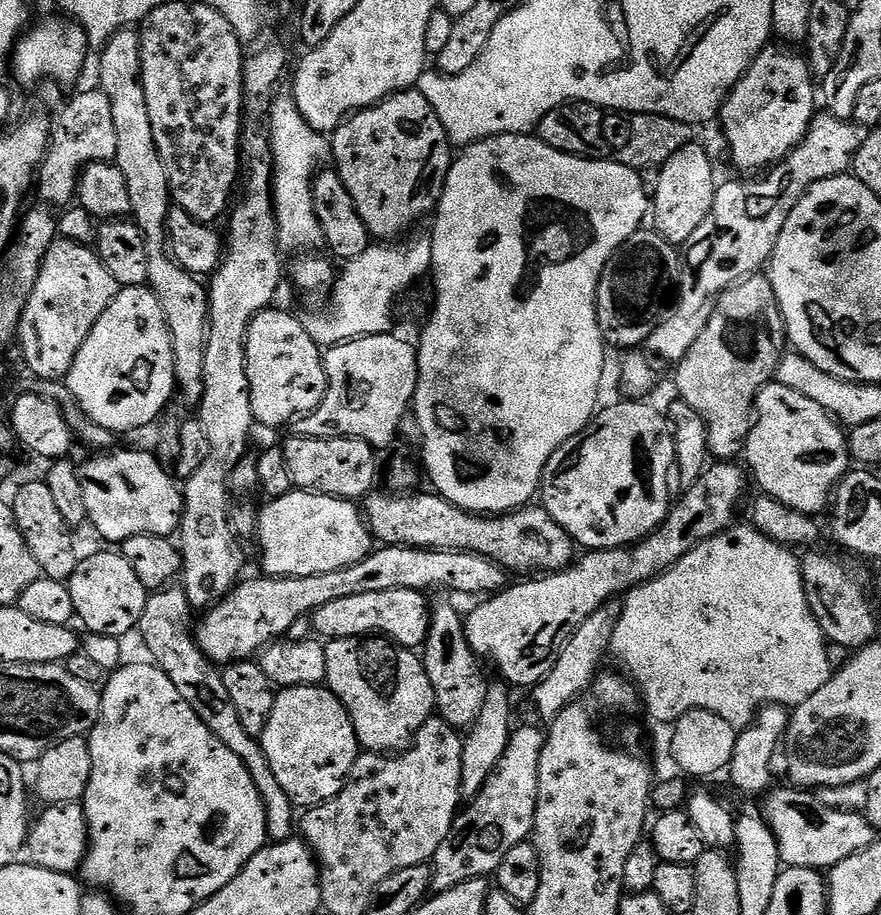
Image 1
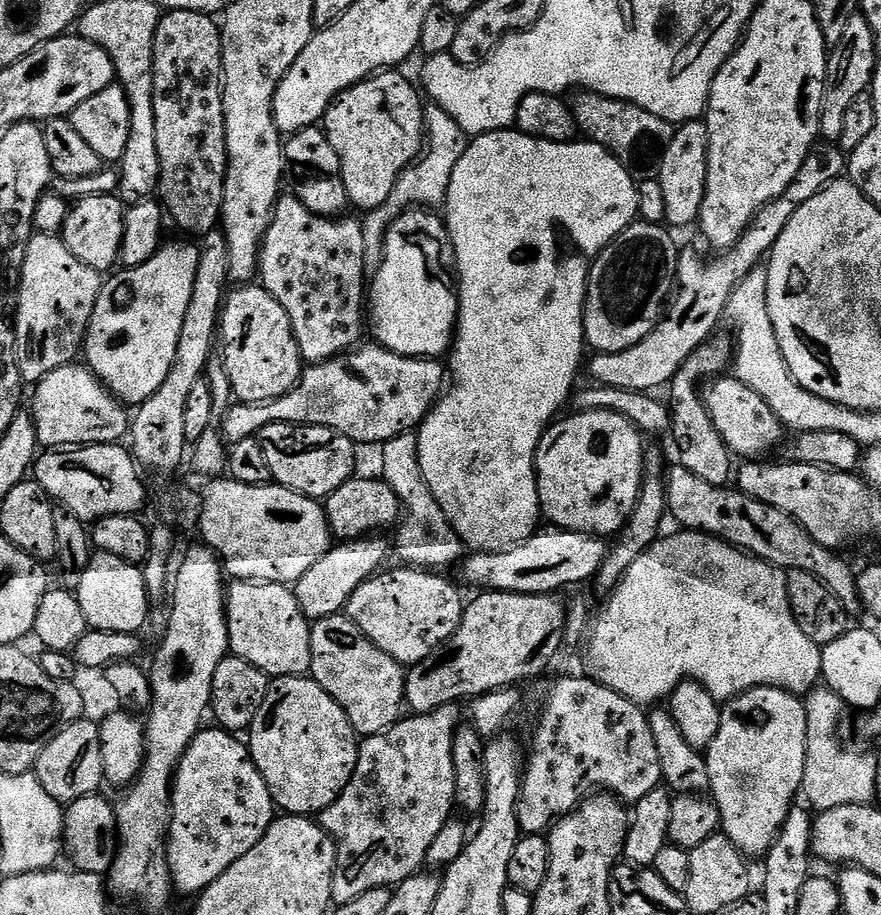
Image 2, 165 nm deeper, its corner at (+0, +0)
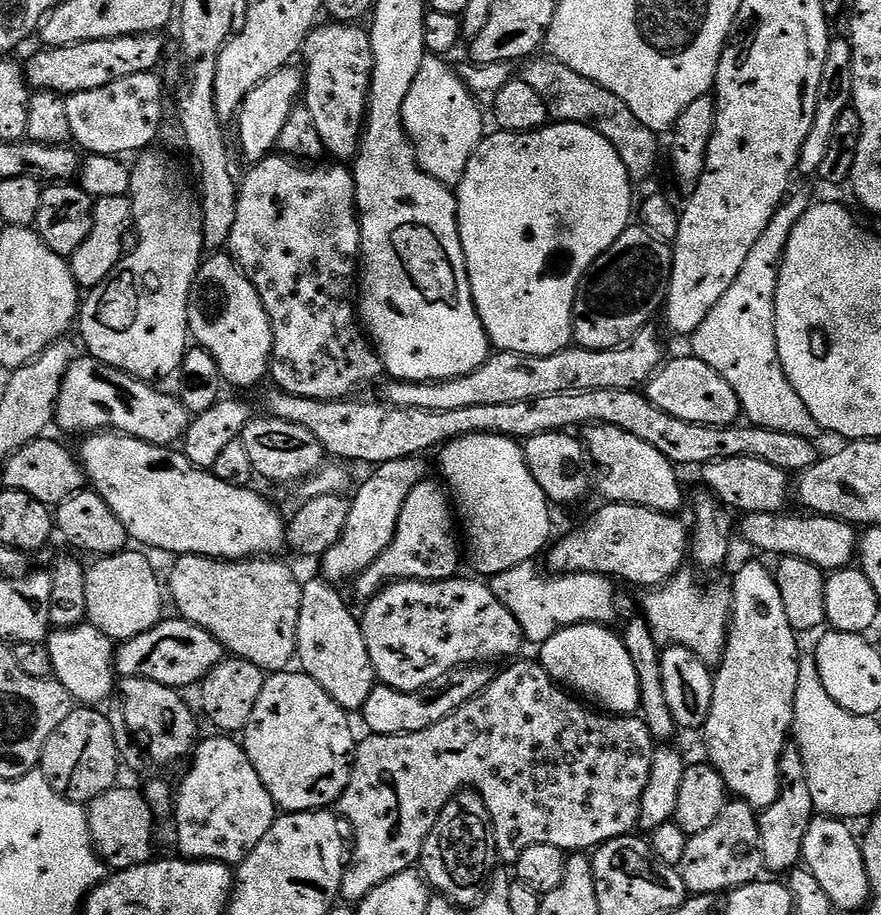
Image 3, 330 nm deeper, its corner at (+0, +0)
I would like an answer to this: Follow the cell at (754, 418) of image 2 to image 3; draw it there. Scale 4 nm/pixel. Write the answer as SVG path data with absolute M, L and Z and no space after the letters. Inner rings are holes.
M691 354L671 360L669 359L646 385L648 400L654 402L658 410L686 422L709 424L715 428L723 428L741 419L740 403L734 390L730 390L730 382L726 382L726 378L710 370L706 362Z

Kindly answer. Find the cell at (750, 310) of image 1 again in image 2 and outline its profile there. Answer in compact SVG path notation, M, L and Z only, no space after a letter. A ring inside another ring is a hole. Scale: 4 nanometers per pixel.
M713 338L708 343L702 345L687 362L678 370L678 374L672 379L670 391L670 415L672 426L670 436L676 439L676 448L680 451L679 467L690 470L702 482L710 482L717 486L724 486L733 479L734 476L734 457L725 446L723 438L718 434L714 422L708 416L708 411L704 405L702 395L702 383L700 380L707 381L709 378L719 377L729 371L730 365L734 360L734 352L724 340Z

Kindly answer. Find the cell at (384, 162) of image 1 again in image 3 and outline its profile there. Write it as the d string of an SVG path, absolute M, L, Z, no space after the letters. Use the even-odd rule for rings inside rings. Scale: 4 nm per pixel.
M327 23L313 28L302 49L305 64L302 68L302 104L314 118L314 127L318 130L318 138L322 138L325 153L337 161L348 162L355 157L360 146L368 111L368 91L372 85L374 50L371 35L355 23Z

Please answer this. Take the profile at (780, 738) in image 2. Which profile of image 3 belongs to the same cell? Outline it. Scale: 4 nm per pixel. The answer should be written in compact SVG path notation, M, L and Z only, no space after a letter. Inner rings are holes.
M752 560L736 572L730 583L732 615L728 626L728 645L724 657L714 672L712 682L712 705L706 718L702 735L708 747L707 759L722 774L729 793L737 800L745 800L757 810L769 808L780 793L780 759L789 747L792 736L794 694L798 690L798 666L802 649L796 645L798 634L786 618L782 606L782 593L776 585L771 567Z

